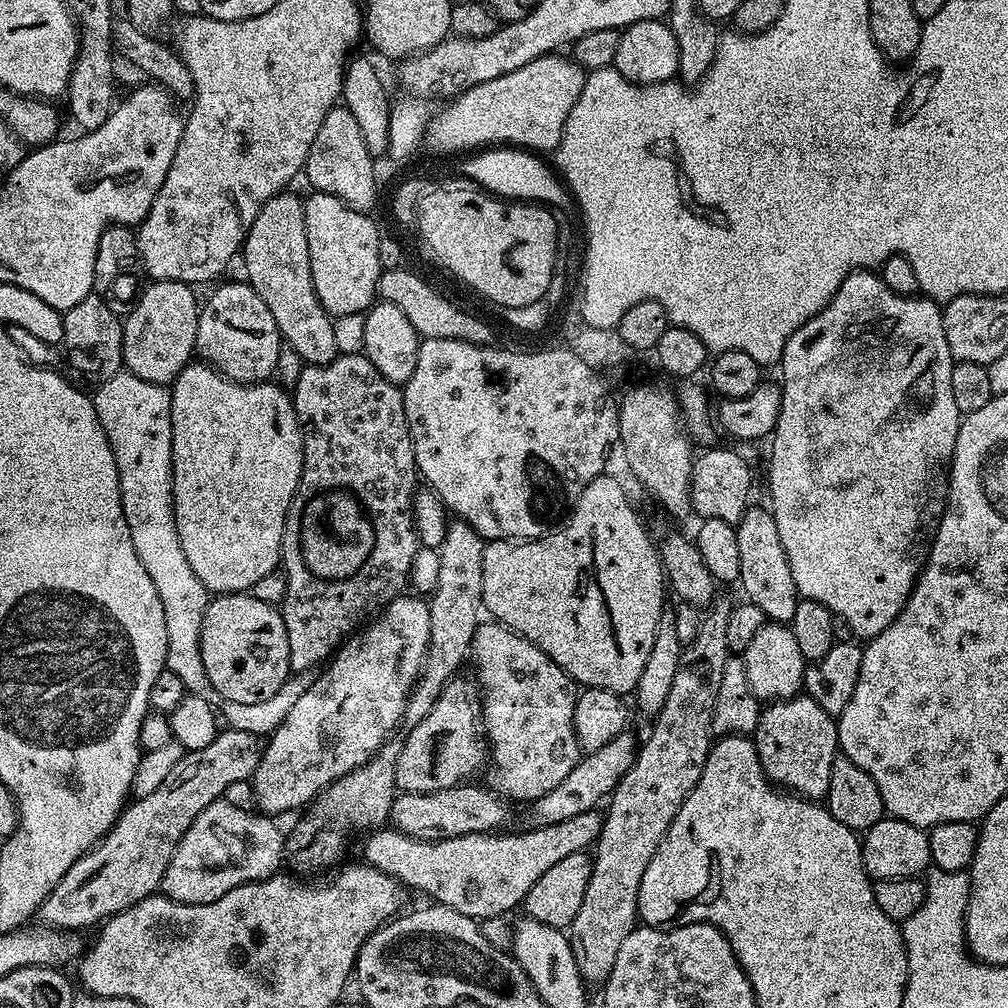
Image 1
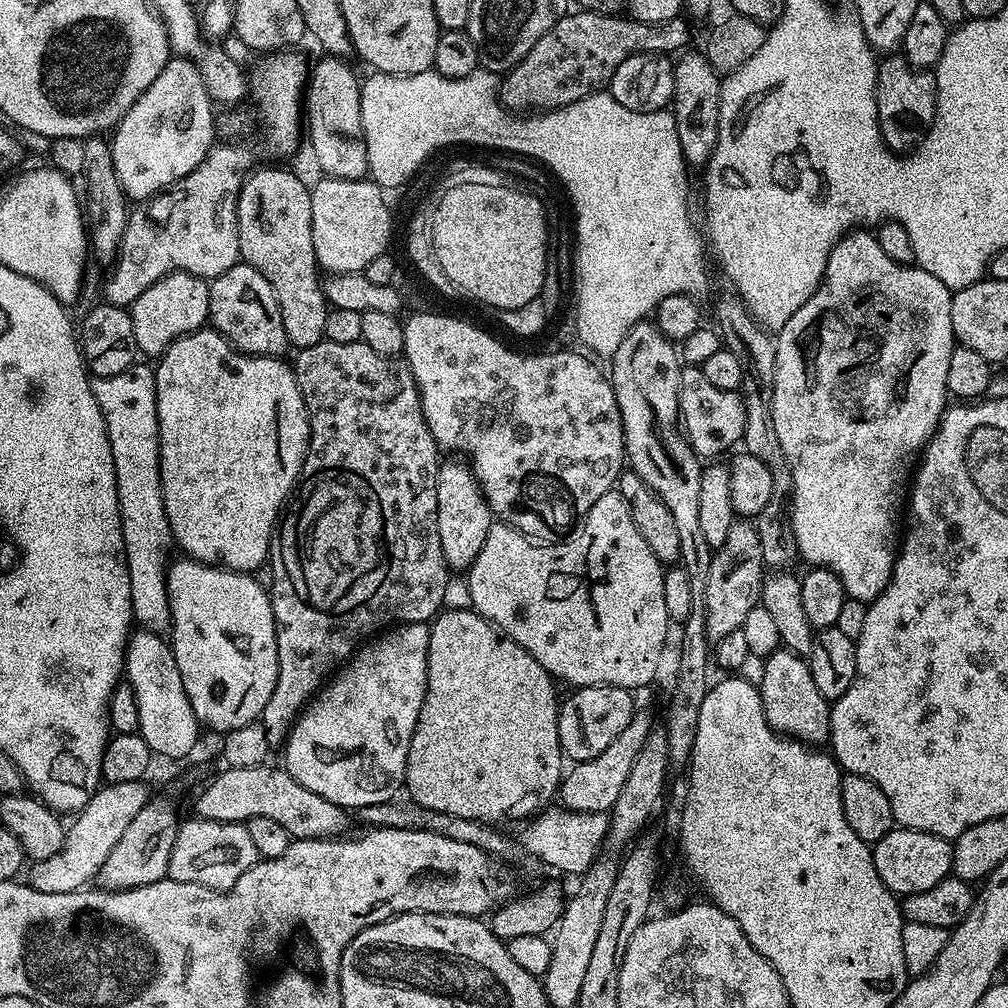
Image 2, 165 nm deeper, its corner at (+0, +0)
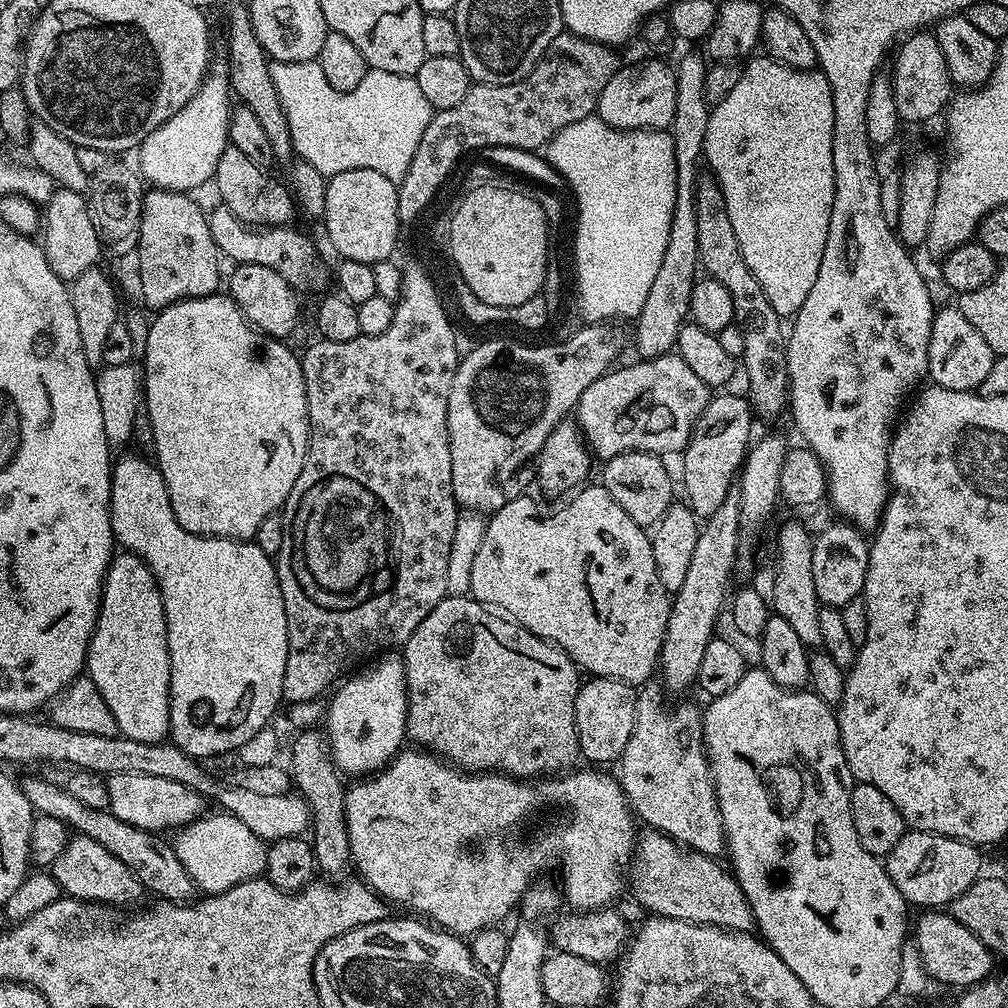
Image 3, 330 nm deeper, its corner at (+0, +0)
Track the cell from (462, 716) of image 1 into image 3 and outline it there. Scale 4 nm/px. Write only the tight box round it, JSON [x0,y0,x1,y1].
[402,594,582,778]

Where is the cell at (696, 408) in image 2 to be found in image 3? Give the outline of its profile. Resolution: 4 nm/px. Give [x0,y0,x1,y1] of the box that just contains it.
[575,354,709,461]

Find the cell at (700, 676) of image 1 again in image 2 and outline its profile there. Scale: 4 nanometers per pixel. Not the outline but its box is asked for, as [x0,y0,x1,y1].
[704,518,766,642]

